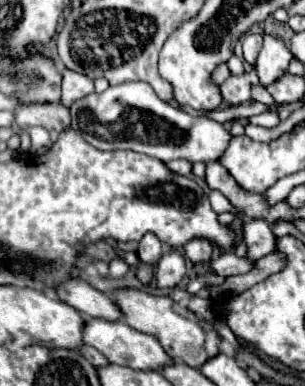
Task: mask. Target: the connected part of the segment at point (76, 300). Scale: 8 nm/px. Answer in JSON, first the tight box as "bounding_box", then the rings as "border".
{"bounding_box":[58,278,124,320],"border":[[[72,278],[70,282],[58,286],[58,296],[72,308],[76,308],[84,318],[102,316],[102,320],[124,320],[122,310],[112,300],[112,296],[88,286],[82,278]]]}

